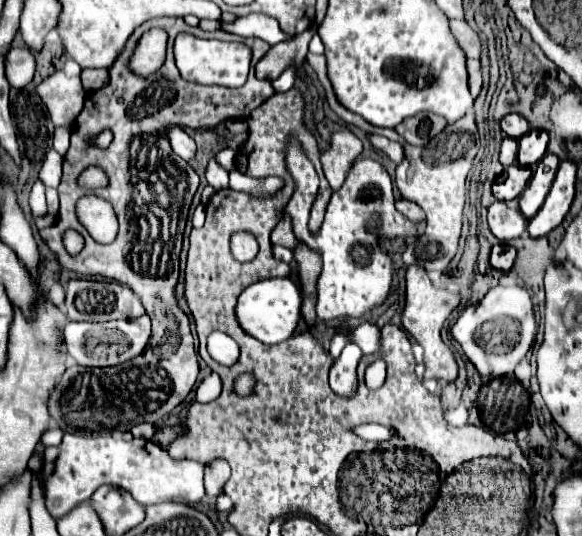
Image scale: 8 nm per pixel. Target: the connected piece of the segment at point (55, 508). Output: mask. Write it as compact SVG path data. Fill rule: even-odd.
M108 432L108 434L101 434L101 436L95 438L64 434L64 438L62 438L62 442L56 450L58 450L58 458L52 464L52 474L44 474L46 508L54 518L66 516L74 506L78 506L80 502L90 498L94 494L94 490L102 484L110 484L110 486L116 486L116 488L122 488L122 490L130 492L132 498L136 498L136 502L142 504L142 506L158 504L158 502L164 502L164 500L180 500L180 502L196 504L204 496L204 484L202 484L204 468L202 468L202 464L198 464L194 460L176 462L168 456L168 452L160 450L150 440L134 438L134 440L126 442L126 440L123 440L121 432Z

